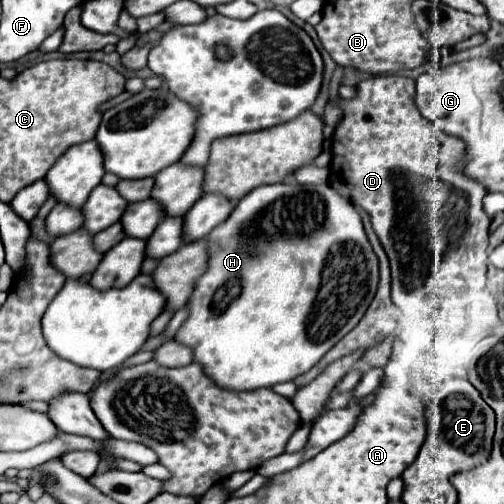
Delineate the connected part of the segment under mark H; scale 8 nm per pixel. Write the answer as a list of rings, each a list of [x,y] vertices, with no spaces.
[[[279,183],[279,185],[261,185],[247,193],[231,211],[227,221],[217,225],[211,235],[207,237],[207,271],[197,279],[195,289],[187,301],[189,315],[181,329],[175,335],[175,341],[185,343],[193,349],[193,363],[201,363],[203,371],[209,379],[215,381],[215,385],[235,391],[255,391],[261,387],[273,387],[277,383],[293,381],[295,377],[307,373],[315,363],[321,361],[321,357],[337,343],[341,341],[365,315],[371,299],[375,297],[377,283],[379,283],[379,263],[377,257],[367,241],[367,235],[363,231],[363,223],[355,207],[345,201],[345,197],[333,193],[329,185],[299,185],[299,183]]]

